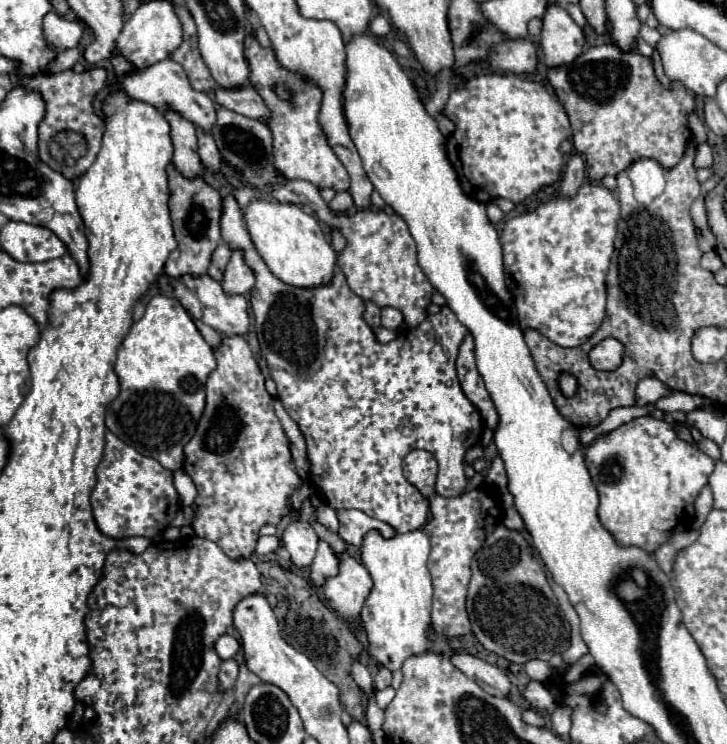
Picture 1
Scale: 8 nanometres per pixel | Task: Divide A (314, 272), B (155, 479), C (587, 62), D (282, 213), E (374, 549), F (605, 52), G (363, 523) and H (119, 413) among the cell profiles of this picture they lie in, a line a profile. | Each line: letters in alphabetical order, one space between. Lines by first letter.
A D
B
C F
E
G
H

